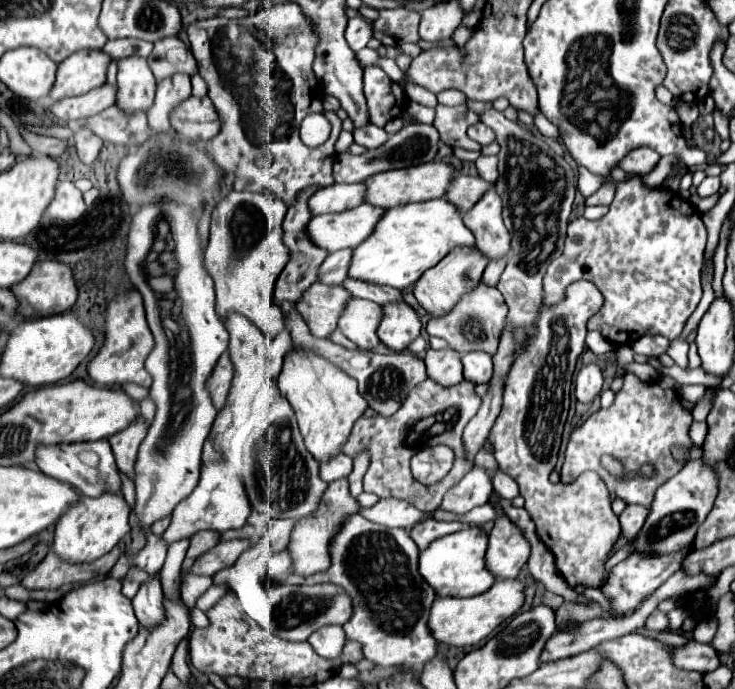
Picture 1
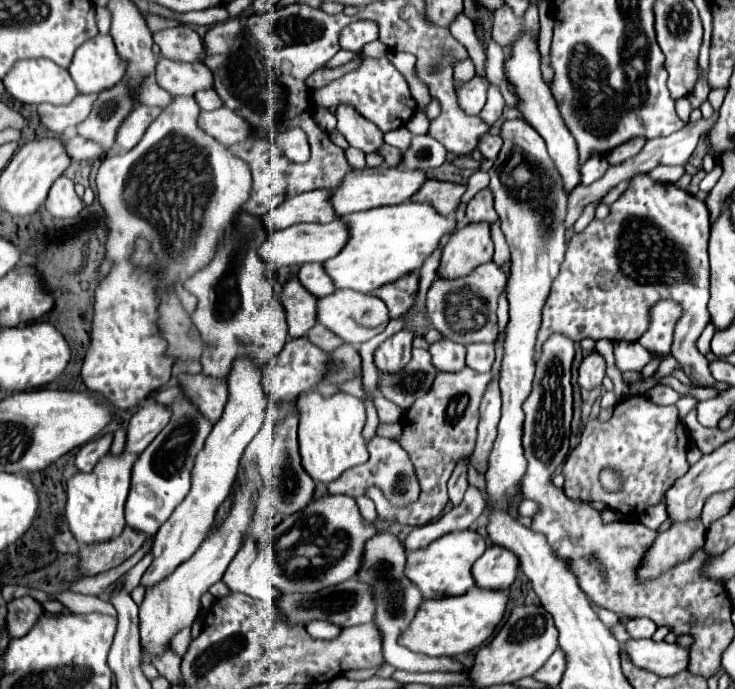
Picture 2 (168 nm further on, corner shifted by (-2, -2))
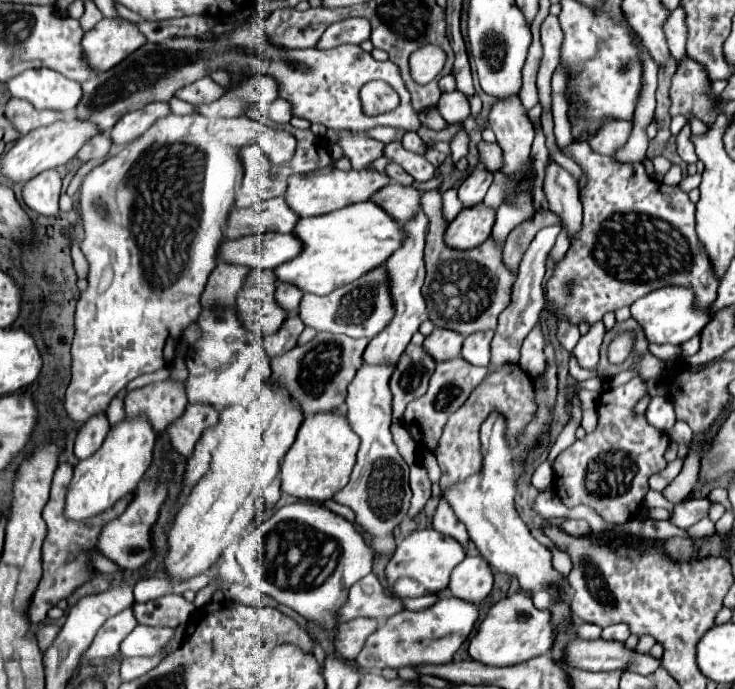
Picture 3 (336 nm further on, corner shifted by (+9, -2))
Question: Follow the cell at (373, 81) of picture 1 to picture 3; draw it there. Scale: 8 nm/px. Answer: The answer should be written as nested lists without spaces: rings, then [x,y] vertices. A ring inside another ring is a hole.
[[[256,5],[254,15],[230,33],[206,37],[180,37],[164,45],[144,43],[116,67],[98,73],[96,77],[82,83],[84,95],[76,107],[76,117],[96,123],[100,131],[106,133],[122,115],[142,109],[154,101],[170,101],[180,87],[186,87],[196,79],[208,77],[208,71],[222,69],[230,73],[240,73],[242,77],[260,75],[276,79],[280,87],[278,97],[290,101],[294,117],[306,119],[310,123],[322,123],[328,129],[370,131],[378,125],[390,125],[400,127],[404,131],[416,131],[420,127],[420,119],[410,105],[410,93],[396,63],[376,61],[358,45],[340,45],[328,51],[320,51],[316,47],[288,51],[284,47],[268,43],[268,35],[264,35],[264,19],[268,19],[268,13],[260,11],[259,5]],[[372,79],[384,79],[400,95],[398,111],[384,113],[378,117],[364,115],[360,103],[360,89]]]

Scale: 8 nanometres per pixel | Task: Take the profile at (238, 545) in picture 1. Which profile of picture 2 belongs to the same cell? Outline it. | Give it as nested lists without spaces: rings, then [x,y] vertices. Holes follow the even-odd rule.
[[[251,467],[253,475],[247,475],[245,485],[235,493],[235,505],[229,513],[229,517],[223,521],[223,525],[213,531],[203,543],[201,547],[193,553],[193,557],[189,557],[187,561],[181,563],[181,567],[177,567],[167,579],[163,579],[163,583],[151,587],[145,593],[145,599],[139,607],[139,633],[141,633],[141,665],[143,663],[153,663],[151,657],[159,657],[163,651],[167,651],[171,647],[171,639],[185,627],[191,627],[193,621],[199,615],[201,609],[201,595],[223,577],[225,569],[229,567],[229,563],[233,561],[233,557],[237,555],[239,547],[243,545],[243,535],[249,529],[251,517],[253,517],[253,497],[255,491],[261,485],[261,477],[257,475],[257,469]]]

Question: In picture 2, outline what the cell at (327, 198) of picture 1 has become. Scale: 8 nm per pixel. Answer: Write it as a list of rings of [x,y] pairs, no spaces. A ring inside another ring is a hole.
[[[327,189],[301,193],[293,199],[287,199],[283,205],[275,207],[265,217],[265,225],[269,231],[279,231],[295,223],[329,223],[337,215],[331,203],[327,203],[327,199],[331,199],[331,191]]]

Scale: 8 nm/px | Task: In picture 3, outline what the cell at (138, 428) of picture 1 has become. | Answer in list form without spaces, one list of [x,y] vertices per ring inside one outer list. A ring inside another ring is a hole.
[[[168,377],[164,381],[128,391],[124,397],[124,405],[128,417],[144,413],[152,423],[154,431],[162,433],[172,421],[176,421],[184,413],[184,407],[188,405],[184,381],[176,383]]]

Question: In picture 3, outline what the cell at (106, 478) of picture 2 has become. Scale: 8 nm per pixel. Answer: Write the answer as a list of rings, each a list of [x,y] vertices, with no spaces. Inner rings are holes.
[[[144,415],[136,419],[122,419],[120,423],[112,425],[102,447],[88,459],[80,461],[74,467],[74,477],[68,487],[66,497],[66,517],[82,521],[94,517],[106,509],[110,509],[120,497],[134,491],[142,475],[152,463],[152,453],[156,445],[156,431]]]

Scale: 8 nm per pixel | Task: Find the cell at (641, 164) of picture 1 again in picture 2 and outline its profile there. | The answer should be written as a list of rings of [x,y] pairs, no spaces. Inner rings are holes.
[[[635,137],[635,139],[631,139],[631,141],[627,141],[627,143],[619,145],[619,147],[615,147],[611,153],[607,153],[607,161],[611,165],[619,165],[619,163],[623,163],[623,161],[639,155],[639,151],[643,149],[643,145],[645,145],[645,139]]]

